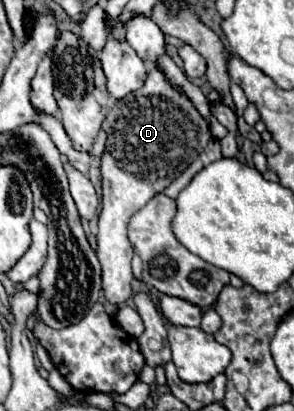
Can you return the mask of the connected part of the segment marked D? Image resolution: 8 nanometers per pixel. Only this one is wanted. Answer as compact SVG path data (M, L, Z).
M157 68L147 72L143 88L113 104L103 122L103 130L107 130L107 144L101 156L103 208L99 214L97 256L103 266L103 290L107 300L111 304L121 304L133 294L133 246L127 238L129 218L181 176L187 166L195 162L213 134L191 100L171 86Z

